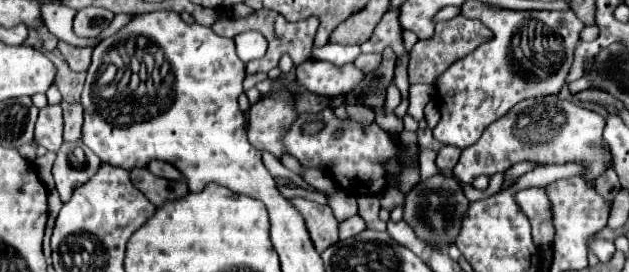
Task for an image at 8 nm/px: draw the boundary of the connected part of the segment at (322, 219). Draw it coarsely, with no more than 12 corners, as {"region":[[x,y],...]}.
{"region":[[299,197],[293,205],[305,217],[319,253],[339,241],[339,221],[327,205]]}

